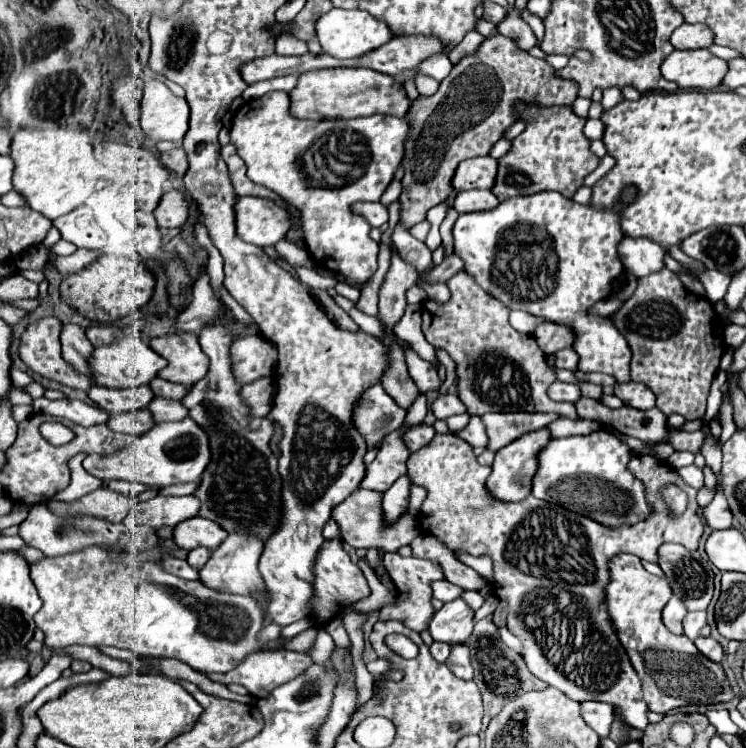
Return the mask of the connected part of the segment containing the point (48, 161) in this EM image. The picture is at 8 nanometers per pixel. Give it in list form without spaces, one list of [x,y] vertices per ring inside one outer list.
[[[67,127],[19,129],[13,135],[11,157],[15,161],[13,187],[25,197],[33,211],[51,221],[83,205],[99,185],[97,181],[101,167],[93,155],[93,145],[85,131],[73,131]]]

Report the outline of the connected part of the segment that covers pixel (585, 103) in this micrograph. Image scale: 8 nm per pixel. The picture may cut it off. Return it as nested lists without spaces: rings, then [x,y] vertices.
[[[577,97],[577,99],[573,101],[571,109],[573,109],[573,113],[575,113],[577,117],[583,117],[583,119],[587,119],[587,111],[589,111],[589,105],[591,105],[591,99],[583,99],[583,97]]]

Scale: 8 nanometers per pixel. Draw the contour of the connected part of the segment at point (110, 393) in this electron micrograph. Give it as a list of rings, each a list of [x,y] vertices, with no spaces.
[[[93,385],[89,389],[89,397],[103,411],[107,411],[111,415],[119,415],[125,411],[145,409],[155,395],[149,385],[141,385],[141,387],[133,387],[133,389],[109,389],[109,387]]]

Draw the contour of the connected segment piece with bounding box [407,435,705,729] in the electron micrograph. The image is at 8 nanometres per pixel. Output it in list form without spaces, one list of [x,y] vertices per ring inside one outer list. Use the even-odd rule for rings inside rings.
[[[437,435],[431,445],[419,449],[413,453],[407,461],[409,475],[413,477],[415,485],[423,485],[429,495],[421,505],[421,513],[417,517],[421,531],[431,533],[433,537],[441,539],[445,547],[449,547],[455,555],[457,551],[465,551],[469,555],[483,555],[489,553],[495,559],[493,567],[493,593],[499,599],[505,599],[509,603],[509,615],[507,615],[507,629],[521,641],[523,645],[523,661],[527,669],[547,685],[563,691],[573,701],[603,701],[617,709],[623,723],[635,729],[647,727],[647,705],[643,701],[641,691],[641,679],[637,677],[623,645],[617,639],[617,633],[611,627],[609,615],[605,611],[605,585],[609,577],[609,559],[615,553],[637,553],[639,559],[645,561],[657,561],[657,549],[663,543],[681,543],[687,549],[697,549],[699,539],[705,531],[705,521],[701,519],[699,505],[697,505],[697,491],[689,487],[673,469],[671,465],[665,465],[663,461],[657,461],[647,455],[639,455],[629,463],[631,473],[645,483],[646,501],[653,507],[653,515],[647,517],[641,523],[629,525],[629,527],[601,527],[599,523],[571,513],[565,515],[565,509],[541,499],[535,499],[529,495],[523,501],[517,503],[505,503],[499,499],[493,499],[485,487],[487,477],[491,475],[491,467],[479,465],[477,457],[473,455],[473,449],[467,441],[451,435]],[[665,483],[673,483],[681,487],[687,493],[687,509],[673,517],[667,513],[665,501],[661,499],[661,487]]]

